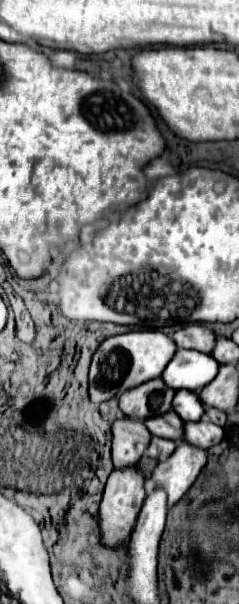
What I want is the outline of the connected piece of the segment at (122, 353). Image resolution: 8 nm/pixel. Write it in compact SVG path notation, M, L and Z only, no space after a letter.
M131 331L125 335L113 335L105 339L99 349L95 351L91 359L89 369L89 397L93 403L105 403L113 397L119 397L119 393L143 385L143 381L151 381L155 377L161 377L163 369L175 355L177 347L173 339L169 339L161 331Z

